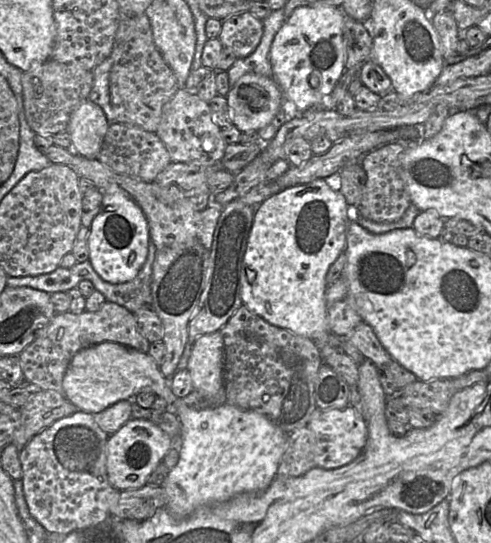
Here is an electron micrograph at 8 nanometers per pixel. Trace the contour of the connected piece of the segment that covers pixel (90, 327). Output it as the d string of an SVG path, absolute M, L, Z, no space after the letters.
M106 301L95 312L85 310L80 314L69 311L56 313L37 333L33 342L18 355L25 381L43 391L56 391L64 395L63 378L74 355L102 342L115 342L145 353L151 344L140 332L134 314L114 302Z

